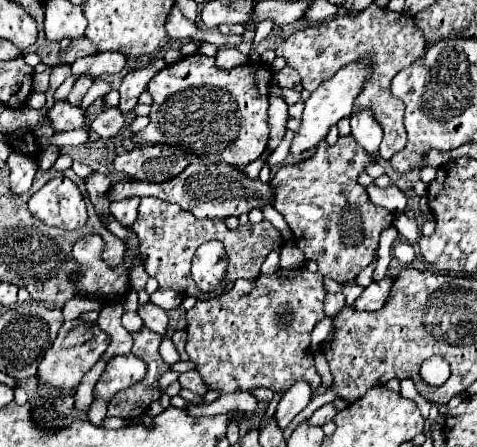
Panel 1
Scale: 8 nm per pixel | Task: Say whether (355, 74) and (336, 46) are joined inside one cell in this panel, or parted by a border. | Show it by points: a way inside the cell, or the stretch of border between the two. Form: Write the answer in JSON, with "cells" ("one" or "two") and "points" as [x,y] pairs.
{"cells":"two","points":[[333,76],[339,70],[342,70],[342,67],[349,66],[349,64],[354,62],[369,59]]}

